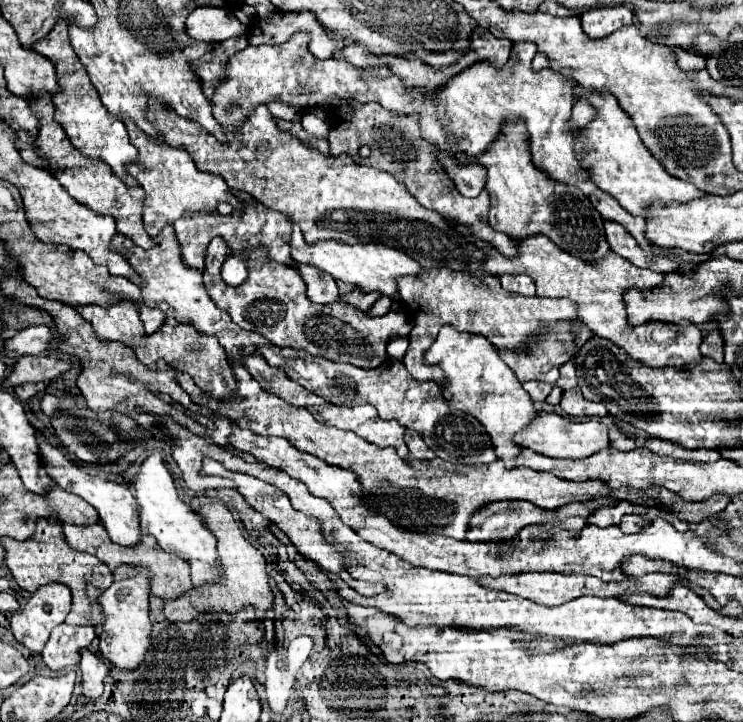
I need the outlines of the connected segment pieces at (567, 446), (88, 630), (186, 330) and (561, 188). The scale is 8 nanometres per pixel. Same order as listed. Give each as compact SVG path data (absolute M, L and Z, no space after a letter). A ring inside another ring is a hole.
M542 411L526 429L524 433L516 435L516 443L522 447L528 447L536 453L542 453L546 457L556 459L584 459L592 453L598 453L600 449L608 449L608 425L598 419L586 419L586 421L570 421L568 417L560 417L556 413Z
M62 623L50 633L50 639L42 649L42 659L54 671L74 667L80 661L80 649L88 647L92 639L94 627L72 627Z
M122 299L118 305L114 307L98 307L98 305L84 305L78 309L80 315L90 321L94 325L94 331L98 333L100 339L104 341L120 341L128 347L134 349L136 357L148 365L150 369L156 369L156 361L164 359L170 367L176 367L178 371L182 373L188 373L194 383L204 391L204 375L208 377L208 369L224 369L224 365L228 365L228 359L226 359L226 351L224 347L216 341L216 337L210 337L210 335L204 335L200 331L196 331L192 325L186 325L186 323L176 323L172 319L166 321L166 325L158 331L158 333L152 333L152 335L146 335L144 333L143 322L139 319L139 312L137 305L131 301Z
M508 123L492 147L478 157L478 163L488 169L486 189L490 191L490 227L494 231L508 235L514 241L546 235L562 251L584 261L598 261L610 253L604 219L592 207L590 199L576 187L550 181L530 163L528 135L522 123Z

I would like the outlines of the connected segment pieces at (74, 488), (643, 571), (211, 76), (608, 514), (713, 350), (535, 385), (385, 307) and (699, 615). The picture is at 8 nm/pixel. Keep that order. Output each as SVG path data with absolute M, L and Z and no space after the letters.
M40 437L40 455L46 467L46 473L54 479L54 483L58 487L62 487L64 491L70 491L74 495L80 495L82 499L86 499L88 503L92 503L92 507L98 511L102 525L106 527L110 539L118 545L134 545L140 539L140 525L138 525L138 503L136 497L132 495L132 491L116 481L106 481L100 479L96 475L88 475L84 471L78 471L76 465L72 465L72 461L66 459L66 455L56 449L54 445L50 445L46 439Z
M642 555L626 559L626 561L624 561L624 573L640 579L640 577L644 577L644 575L648 575L648 573L662 571L662 565L672 567L672 571L678 571L680 575L686 575L686 573L688 573L686 569L680 569L680 567L676 567L676 565L672 565L672 563L666 563L666 561L660 561L660 559L646 559L646 557L642 557Z
M233 37L218 43L212 53L208 53L202 59L198 59L196 63L192 63L192 69L202 79L204 95L208 97L208 101L212 101L212 95L216 93L216 87L226 81L224 75L226 75L226 69L228 69L226 65L228 65L230 57L236 51L241 51L247 46L247 37Z
M620 501L618 505L614 507L602 507L602 509L596 509L594 515L588 519L588 523L594 523L594 525L600 525L600 527L610 527L610 525L616 525L620 523L620 517L624 513L636 513L638 507L634 503L628 503L628 501Z
M714 329L706 335L700 351L704 357L712 357L714 361L724 361L724 339L718 329Z
M528 381L528 383L522 383L522 387L530 393L532 401L538 401L538 403L542 403L548 397L548 393L552 391L552 385L542 383L542 381Z
M380 297L380 301L376 301L376 305L372 305L372 309L368 309L368 317L380 317L380 315L384 315L384 313L388 313L390 311L390 305L392 305L392 301L388 299L388 297Z
M684 583L676 585L672 593L664 599L652 597L652 595L628 595L622 597L622 601L632 605L646 605L646 607L662 607L672 611L686 613L694 623L710 623L710 607Z

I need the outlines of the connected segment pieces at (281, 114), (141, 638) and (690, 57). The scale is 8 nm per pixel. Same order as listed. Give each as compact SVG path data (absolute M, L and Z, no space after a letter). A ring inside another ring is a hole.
M272 101L272 103L268 103L268 109L270 109L270 113L272 113L276 119L290 119L290 121L300 121L300 115L302 115L302 111L300 111L300 109L288 107L288 105L280 103L280 101Z
M120 565L112 571L112 585L98 597L98 603L104 611L104 625L100 635L100 653L110 659L116 667L136 669L148 647L150 647L150 619L148 619L148 597L150 597L150 571L144 567Z
M674 49L674 55L676 55L676 65L682 71L700 71L700 69L706 69L706 59L702 55L694 55L694 53L688 53L684 49Z

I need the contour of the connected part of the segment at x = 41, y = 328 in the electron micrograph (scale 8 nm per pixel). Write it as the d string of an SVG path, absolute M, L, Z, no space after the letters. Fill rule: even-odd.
M36 325L22 329L18 335L6 341L4 355L18 357L18 355L42 355L46 353L46 347L54 341L54 333L46 325Z

